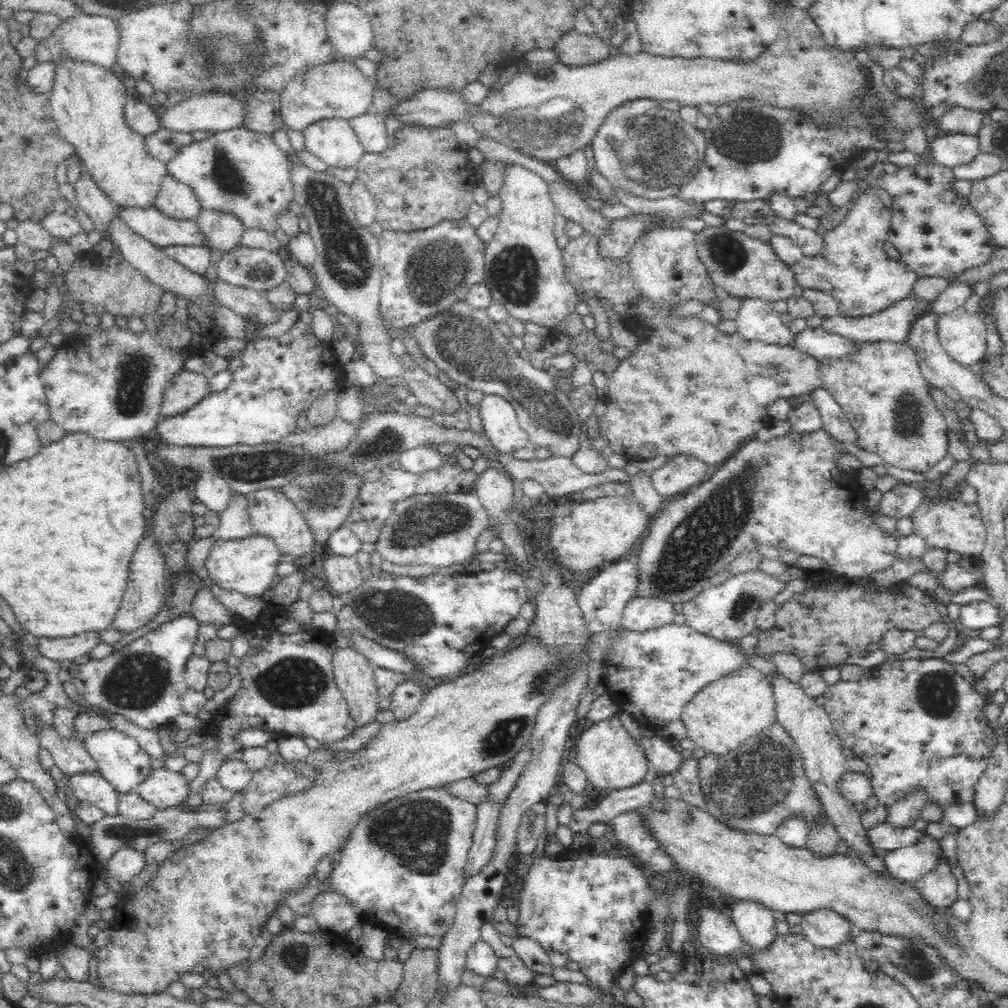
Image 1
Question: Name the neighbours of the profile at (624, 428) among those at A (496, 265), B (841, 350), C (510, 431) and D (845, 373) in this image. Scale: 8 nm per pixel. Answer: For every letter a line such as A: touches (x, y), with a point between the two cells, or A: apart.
A: touches (566, 272)
B: touches (805, 351)
C: apart
D: touches (821, 372)

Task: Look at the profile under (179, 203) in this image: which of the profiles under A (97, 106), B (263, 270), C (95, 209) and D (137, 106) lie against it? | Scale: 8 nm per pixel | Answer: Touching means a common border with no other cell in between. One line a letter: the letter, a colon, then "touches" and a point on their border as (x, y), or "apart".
A: touches (159, 189)
B: apart
C: apart
D: apart

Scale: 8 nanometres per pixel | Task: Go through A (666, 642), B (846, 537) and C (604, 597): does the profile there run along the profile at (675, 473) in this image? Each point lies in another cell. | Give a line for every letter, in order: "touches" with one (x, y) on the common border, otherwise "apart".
A: apart
B: touches (685, 491)
C: apart

